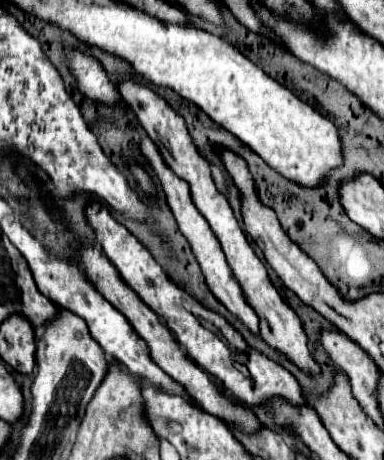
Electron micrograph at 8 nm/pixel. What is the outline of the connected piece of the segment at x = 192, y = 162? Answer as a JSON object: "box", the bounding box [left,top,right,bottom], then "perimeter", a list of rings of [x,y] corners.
{"box":[119,79,319,373],"perimeter":[[[123,79],[119,83],[119,91],[125,99],[125,103],[131,107],[133,115],[137,117],[139,125],[145,129],[145,133],[149,135],[149,139],[157,145],[159,153],[163,155],[167,167],[183,181],[189,183],[189,191],[191,191],[191,199],[195,203],[195,207],[199,209],[199,213],[207,219],[211,231],[215,233],[215,237],[221,243],[221,249],[227,257],[227,263],[235,275],[235,281],[239,283],[247,303],[251,303],[253,311],[259,315],[259,333],[265,339],[265,343],[269,343],[271,347],[279,349],[283,355],[287,355],[297,367],[311,371],[311,373],[319,373],[319,365],[313,361],[309,347],[307,347],[307,335],[301,327],[299,317],[295,315],[295,311],[281,299],[281,295],[277,293],[277,289],[271,285],[269,277],[267,277],[267,269],[265,265],[259,261],[259,257],[255,255],[253,247],[247,241],[247,235],[243,233],[243,229],[239,227],[227,199],[223,193],[219,193],[219,189],[215,187],[209,163],[199,155],[197,147],[193,145],[185,121],[181,115],[177,115],[169,103],[159,97],[155,91],[147,89],[145,85],[139,85],[135,81]]]}

